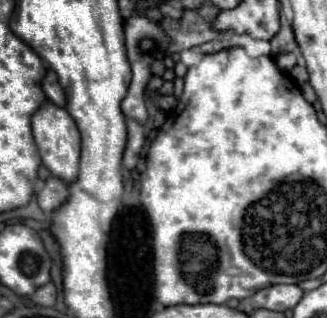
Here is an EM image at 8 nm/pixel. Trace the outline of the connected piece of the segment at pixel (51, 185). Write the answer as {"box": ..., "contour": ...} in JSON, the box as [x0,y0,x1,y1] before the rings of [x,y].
{"box":[36,177,68,213],"contour":[[[48,177],[44,181],[42,191],[36,195],[36,199],[38,199],[38,205],[44,213],[52,213],[66,199],[66,193],[68,193],[68,185],[62,179]]]}

